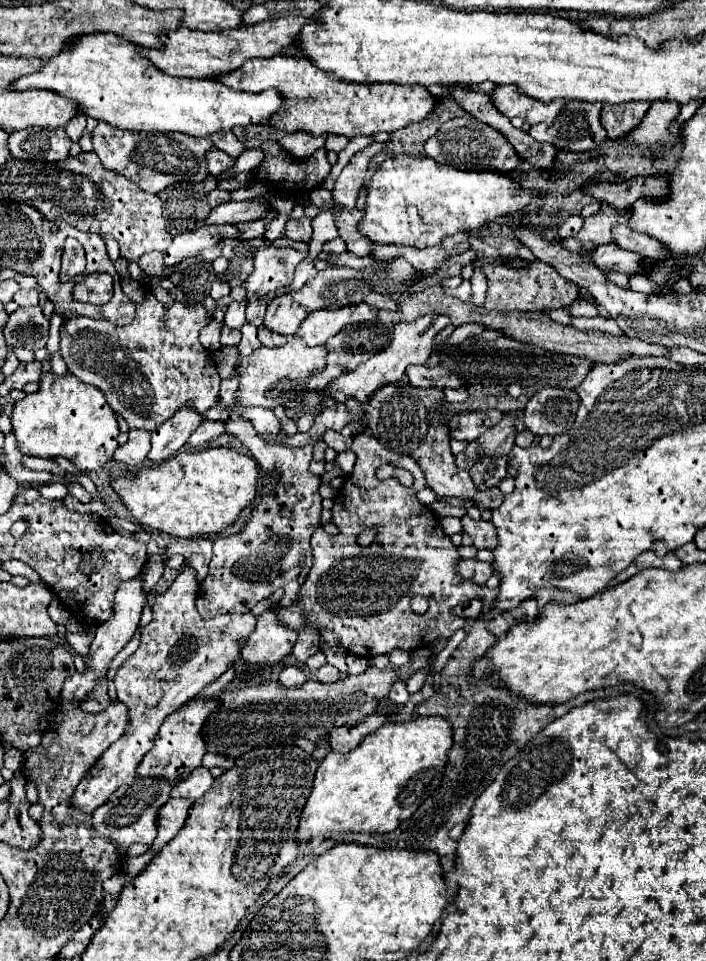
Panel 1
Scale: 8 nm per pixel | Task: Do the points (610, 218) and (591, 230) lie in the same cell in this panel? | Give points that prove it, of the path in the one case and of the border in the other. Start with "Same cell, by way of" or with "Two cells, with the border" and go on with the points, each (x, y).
Same cell, by way of (601, 226)

